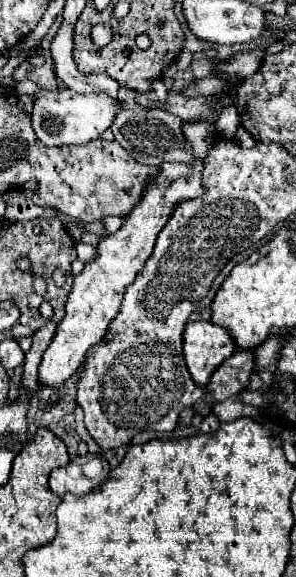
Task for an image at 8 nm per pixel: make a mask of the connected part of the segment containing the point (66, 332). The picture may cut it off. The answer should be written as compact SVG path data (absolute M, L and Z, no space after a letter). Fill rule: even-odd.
M200 119L200 121L188 121L182 129L186 141L190 141L192 157L194 161L190 165L186 163L162 163L160 175L146 185L146 193L142 193L142 201L124 217L122 227L106 235L96 245L96 259L90 261L80 275L74 277L72 293L66 301L66 317L58 323L56 335L50 343L50 347L42 355L40 373L38 379L42 385L48 387L62 387L62 383L76 373L76 369L82 365L88 349L96 345L96 341L102 341L106 335L112 319L120 313L122 297L126 287L136 279L138 271L144 267L148 257L152 255L154 243L158 233L164 229L166 221L170 219L170 213L180 201L196 199L204 193L202 187L202 161L210 153L210 149L218 143L218 131L216 121Z

